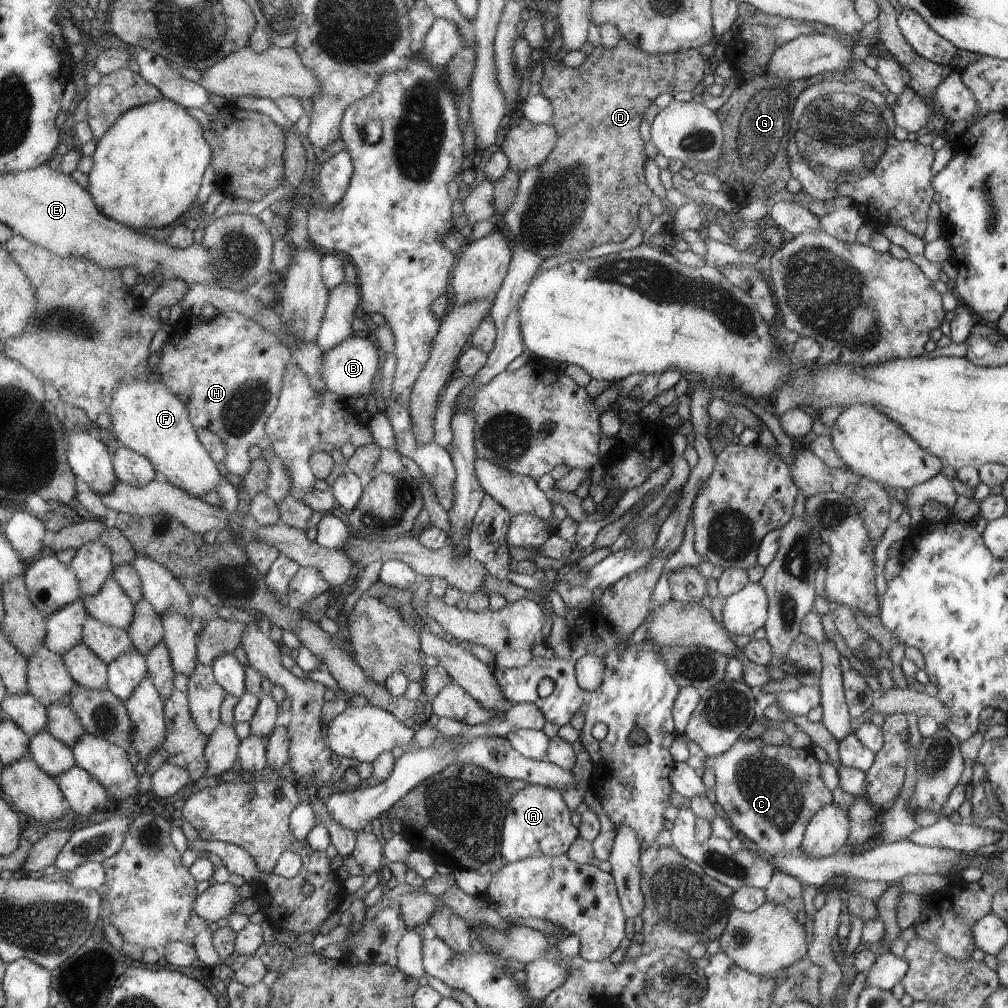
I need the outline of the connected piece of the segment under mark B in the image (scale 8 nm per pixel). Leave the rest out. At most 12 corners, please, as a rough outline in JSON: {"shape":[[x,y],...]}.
{"shape":[[348,336],[322,353],[327,390],[370,394],[380,370],[370,340]]}

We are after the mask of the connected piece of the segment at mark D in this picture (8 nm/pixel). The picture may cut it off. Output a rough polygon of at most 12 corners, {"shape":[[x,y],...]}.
{"shape":[[626,38],[544,62],[558,146],[522,224],[544,261],[640,232],[644,116],[714,73]]}

